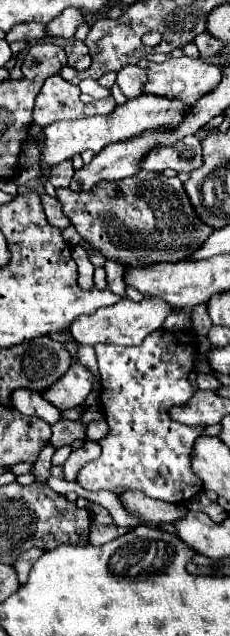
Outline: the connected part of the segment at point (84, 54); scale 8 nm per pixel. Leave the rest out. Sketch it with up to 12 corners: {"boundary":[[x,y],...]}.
{"boundary":[[55,39],[65,47],[69,67],[89,69],[91,57],[79,39]]}

